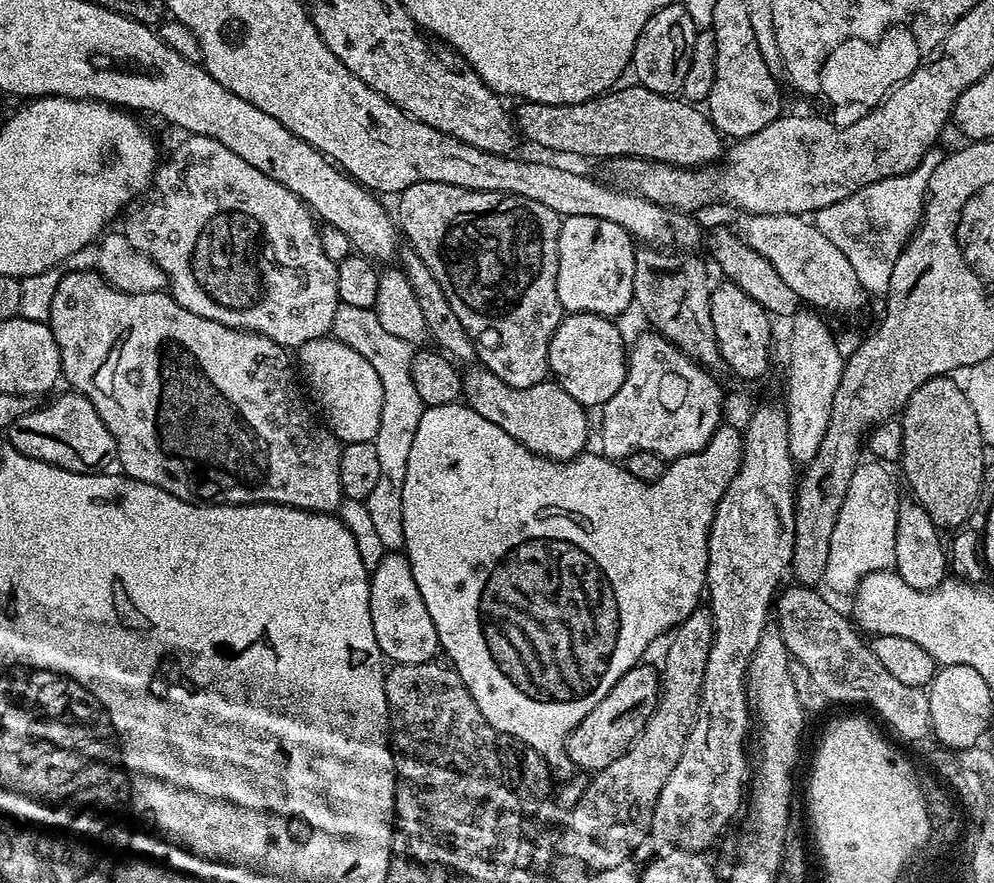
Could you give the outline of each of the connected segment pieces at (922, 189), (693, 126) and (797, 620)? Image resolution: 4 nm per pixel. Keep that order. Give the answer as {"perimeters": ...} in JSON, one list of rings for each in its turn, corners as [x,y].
{"perimeters":[[[[939,147],[932,148],[914,170],[894,178],[882,178],[870,186],[862,186],[862,190],[847,196],[842,202],[834,202],[834,206],[826,206],[815,212],[816,228],[822,230],[822,234],[846,254],[847,261],[854,266],[858,280],[868,294],[887,293],[894,262],[924,214],[930,174],[942,159],[940,151]]],[[[629,84],[629,88],[617,87],[605,92],[603,96],[595,96],[593,100],[581,104],[547,104],[529,100],[517,103],[516,112],[514,108],[515,127],[523,139],[525,136],[530,143],[537,144],[548,152],[565,152],[568,156],[593,156],[594,159],[605,162],[611,162],[621,156],[638,156],[677,168],[699,168],[721,159],[726,144],[723,144],[725,141],[722,139],[722,133],[712,125],[707,111],[700,109],[699,112],[695,103],[675,95],[663,96],[642,87],[641,84]]],[[[793,585],[783,587],[775,599],[776,630],[791,659],[801,662],[809,670],[825,701],[868,704],[902,737],[908,740],[928,738],[931,733],[928,692],[924,688],[903,685],[898,678],[888,673],[851,619],[838,612],[816,592],[817,589]]]]}

